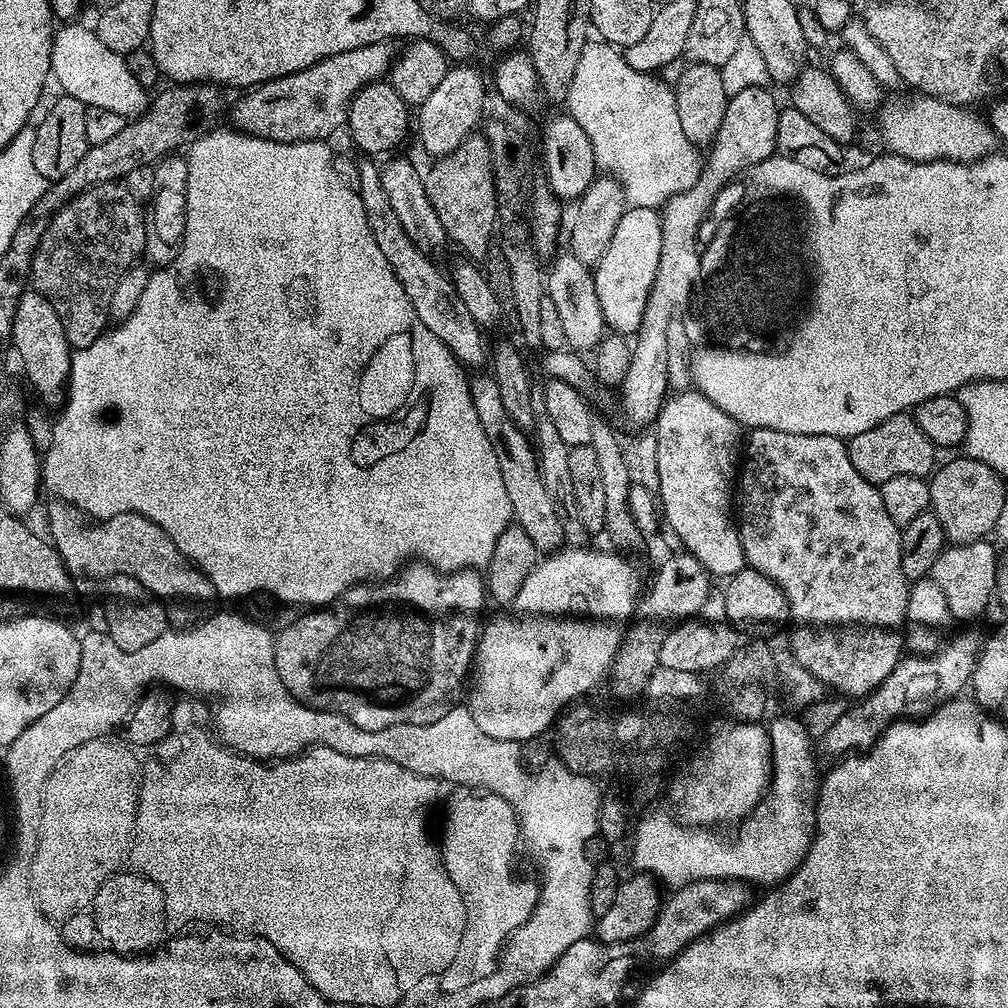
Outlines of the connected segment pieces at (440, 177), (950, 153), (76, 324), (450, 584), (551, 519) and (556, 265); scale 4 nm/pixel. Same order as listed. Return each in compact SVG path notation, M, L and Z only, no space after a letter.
M473 134L466 137L450 154L431 161L432 169L423 173L426 194L430 198L430 206L438 213L438 222L442 222L444 232L453 245L457 244L465 252L467 259L480 262L492 244L492 231L496 228L496 180L492 177L492 145L489 137Z
M913 95L913 100L896 100L893 104L885 103L879 109L880 136L889 153L893 156L910 158L911 160L958 160L971 162L983 160L984 157L993 155L997 151L998 137L992 130L983 115L975 116L975 111L959 104L947 104L941 100L935 100L932 96Z
M124 182L99 184L82 194L78 194L72 201L64 205L63 208L59 208L50 224L46 226L46 230L42 234L42 242L38 242L38 250L32 259L30 284L38 294L42 294L42 298L46 298L46 302L50 302L50 306L54 306L54 310L58 313L58 318L62 318L62 330L66 330L66 338L73 349L90 346L99 336L103 336L109 327L110 298L114 294L114 289L118 287L118 278L122 278L122 274L126 274L126 270L131 268L133 264L137 263L144 256L147 229L145 209L142 207L141 201L136 200L134 194L130 194L127 183Z
M423 562L405 563L396 575L379 582L356 584L345 590L333 604L326 604L322 608L308 610L297 615L300 617L293 624L286 625L281 630L280 636L278 632L275 637L276 649L274 650L278 678L282 678L282 686L290 690L294 699L323 712L342 714L342 718L350 718L350 722L354 722L354 726L362 726L362 730L386 730L386 726L438 722L442 714L457 707L459 700L456 699L459 696L461 699L465 691L466 681L469 679L470 669L476 655L476 641L479 640L482 631L480 611L484 608L484 600L486 601L486 580L475 568L459 568L456 572L441 572L440 569Z
M476 374L469 379L470 398L474 408L478 410L478 420L482 422L482 430L486 430L486 438L490 438L490 446L494 446L494 458L498 458L498 470L502 470L502 482L506 485L506 494L512 503L512 514L515 523L530 534L530 542L534 542L537 551L550 554L557 551L565 543L557 503L543 485L540 473L540 461L537 449L525 429L519 428L506 412L502 404L502 393L498 390L498 382L490 374Z
M570 250L561 251L551 257L552 269L546 272L546 295L554 302L562 322L562 330L566 333L566 345L577 354L587 353L600 347L600 341L605 339L606 325L599 305L596 278L589 265L578 262Z

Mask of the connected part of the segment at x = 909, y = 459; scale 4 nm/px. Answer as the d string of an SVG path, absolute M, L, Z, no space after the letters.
M899 412L886 418L886 422L878 422L878 426L870 426L870 430L862 430L862 434L847 441L847 446L854 470L877 486L890 482L890 478L898 478L898 474L927 477L938 464L937 445L922 434L915 415L908 412Z

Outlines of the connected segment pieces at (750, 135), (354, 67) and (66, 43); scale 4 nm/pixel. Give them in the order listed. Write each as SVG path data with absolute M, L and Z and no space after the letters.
M767 87L747 88L729 97L726 113L715 138L709 145L709 154L701 165L694 186L674 193L660 209L662 226L662 254L659 255L655 278L688 278L688 289L695 291L701 272L699 232L712 211L721 190L734 179L734 174L750 170L753 164L769 160L777 151L778 114L781 105L771 96Z
M387 40L377 44L358 46L330 58L322 58L306 70L289 76L274 78L270 82L245 91L240 101L230 108L237 129L249 136L258 136L276 142L323 140L343 129L348 122L350 102L367 84L383 81L391 73L394 59L393 45Z
M68 22L55 29L52 38L52 76L60 83L65 96L78 98L89 108L114 110L125 118L135 118L148 111L150 92L130 74L127 59L109 50L91 27L81 22Z

